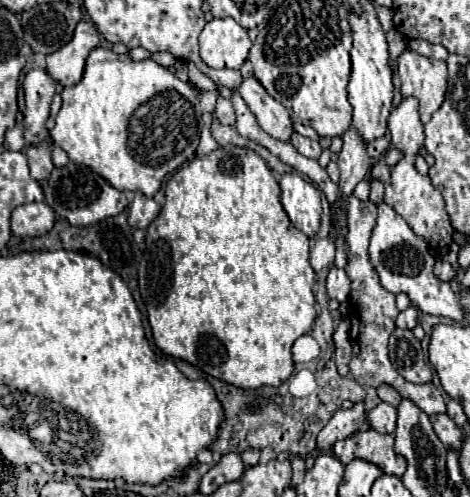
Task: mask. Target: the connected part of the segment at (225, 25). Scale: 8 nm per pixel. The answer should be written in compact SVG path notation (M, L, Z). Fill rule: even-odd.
M214 18L200 34L200 56L210 68L240 68L252 42L234 18Z

